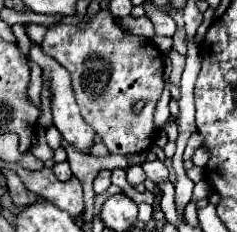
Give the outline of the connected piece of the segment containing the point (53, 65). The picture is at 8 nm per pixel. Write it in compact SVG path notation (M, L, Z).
M32 43L28 57L44 69L44 75L50 77L50 87L54 93L54 99L52 99L54 127L62 133L62 137L68 143L74 143L78 151L88 153L92 147L94 129L86 125L86 121L80 115L80 109L72 93L72 85L70 85L70 73L60 63L52 61L52 57L44 55L40 45Z

